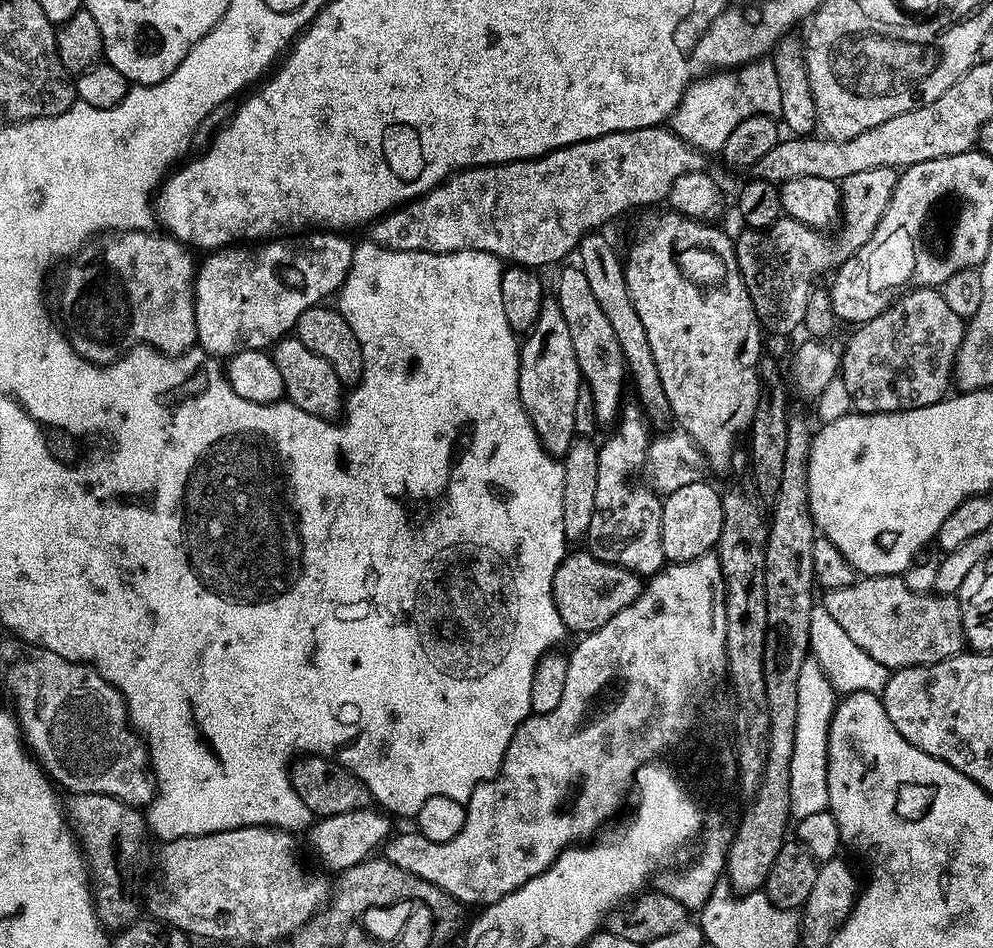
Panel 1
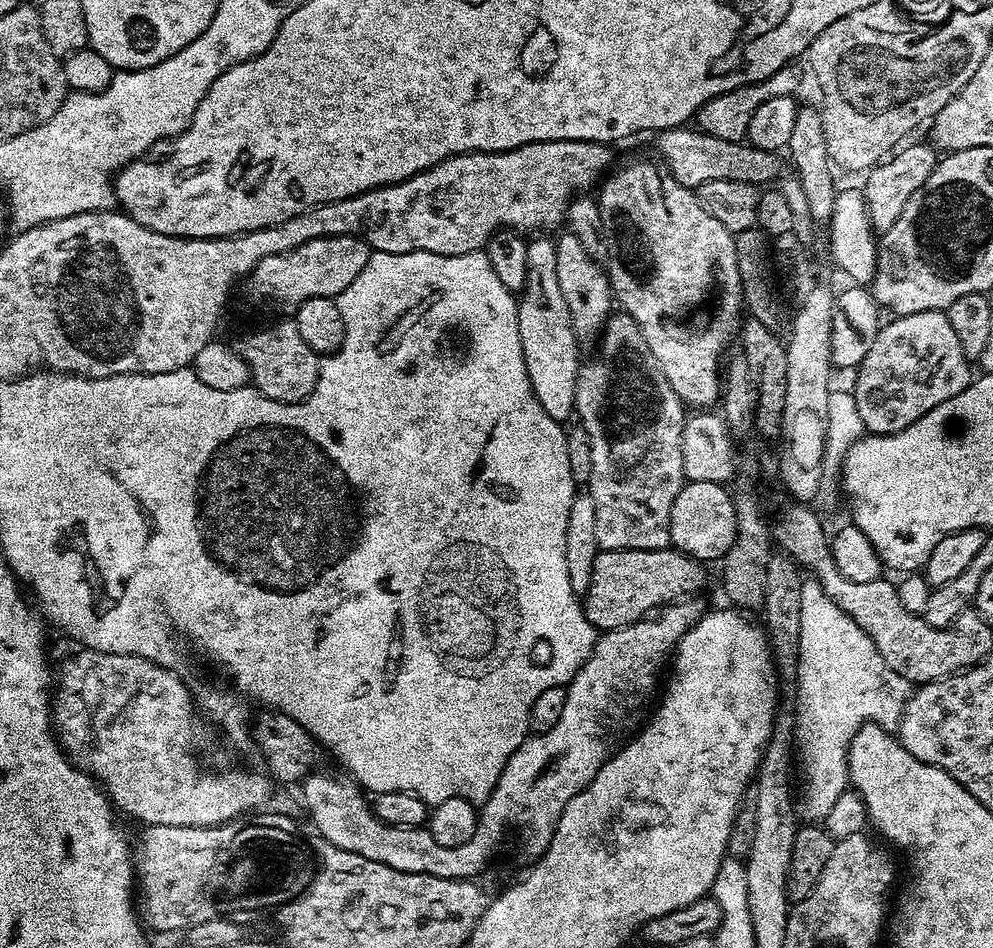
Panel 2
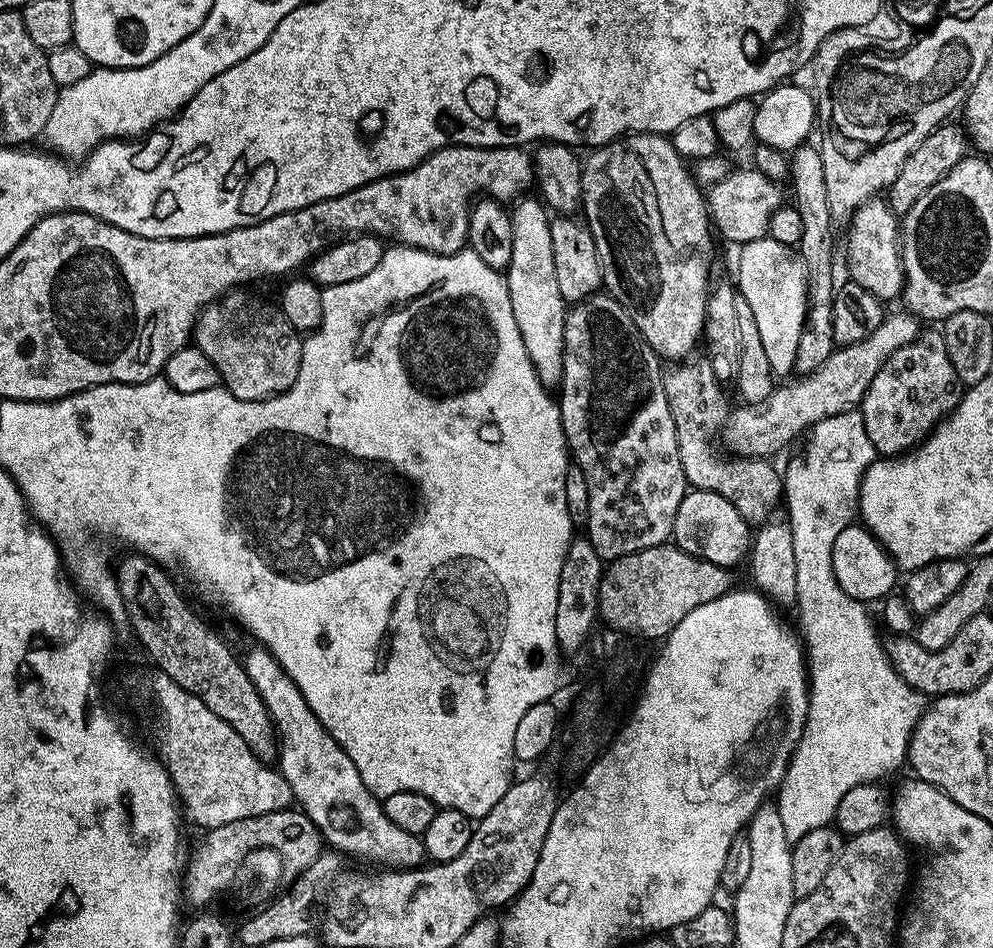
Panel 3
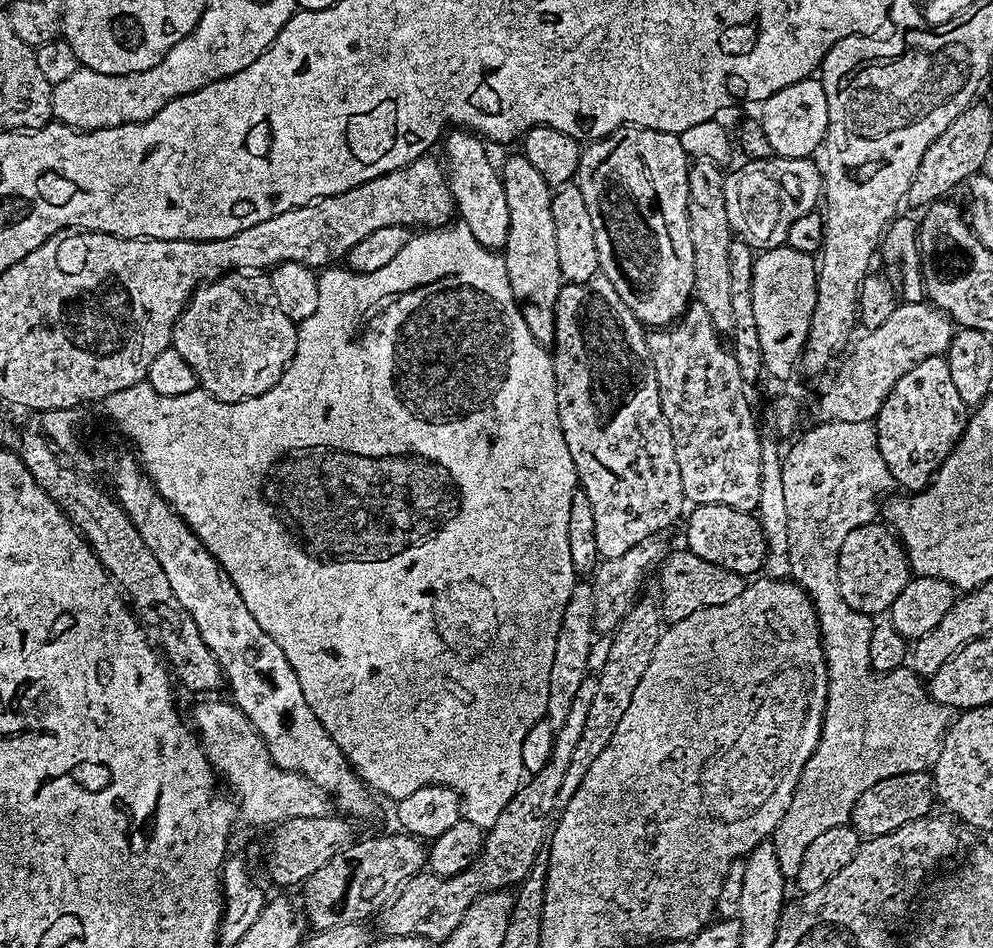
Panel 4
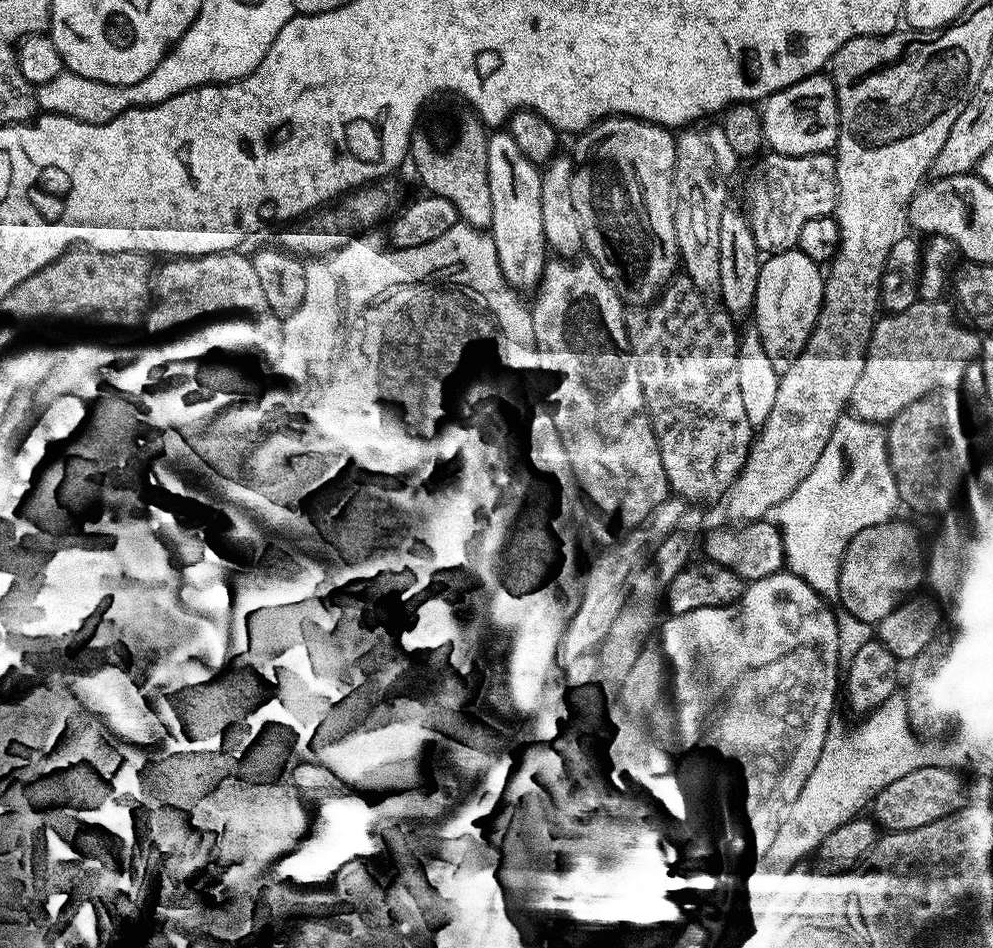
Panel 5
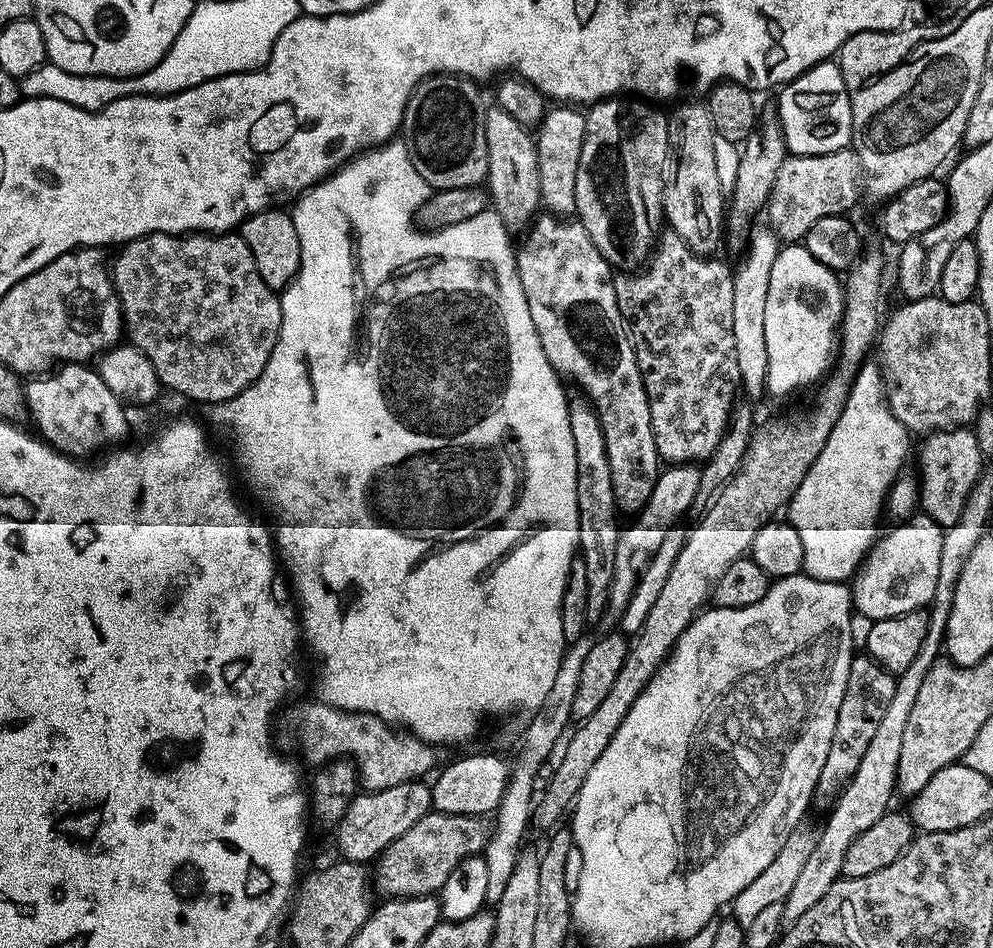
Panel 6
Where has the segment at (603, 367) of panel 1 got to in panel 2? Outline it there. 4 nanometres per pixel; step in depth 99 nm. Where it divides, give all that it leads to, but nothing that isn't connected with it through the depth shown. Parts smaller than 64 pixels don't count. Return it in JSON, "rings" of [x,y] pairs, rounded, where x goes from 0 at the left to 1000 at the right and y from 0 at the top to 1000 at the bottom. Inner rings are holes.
{"rings":[[[567,247],[568,249],[559,250],[560,271],[562,272],[562,303],[566,306],[566,314],[570,319],[570,327],[574,331],[576,347],[581,360],[599,360],[604,351],[608,349],[608,342],[612,339],[614,330],[618,325],[618,313],[616,304],[612,300],[612,292],[609,284],[604,283],[596,275],[592,268],[593,263],[584,256],[584,250],[579,247]]]}

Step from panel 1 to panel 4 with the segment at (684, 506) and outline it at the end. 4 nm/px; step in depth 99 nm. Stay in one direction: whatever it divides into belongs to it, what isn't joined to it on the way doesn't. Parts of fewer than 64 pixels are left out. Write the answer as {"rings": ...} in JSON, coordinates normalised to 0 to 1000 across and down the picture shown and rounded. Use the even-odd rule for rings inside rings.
{"rings":[[[702,532],[696,539],[692,541],[693,554],[689,557],[692,581],[711,589],[711,593],[719,593],[719,597],[731,597],[731,601],[739,601],[739,605],[750,610],[760,609],[768,600],[772,570],[758,541],[722,532]]]}

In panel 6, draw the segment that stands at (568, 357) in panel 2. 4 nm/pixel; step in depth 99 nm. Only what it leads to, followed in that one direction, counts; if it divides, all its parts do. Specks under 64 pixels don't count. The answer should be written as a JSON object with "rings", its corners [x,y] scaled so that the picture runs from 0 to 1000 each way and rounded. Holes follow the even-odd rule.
{"rings":[[[498,112],[488,117],[487,136],[491,159],[489,201],[494,218],[506,229],[513,242],[527,242],[545,218],[542,200],[542,162],[537,140],[518,129],[518,124],[510,120],[510,116]]]}

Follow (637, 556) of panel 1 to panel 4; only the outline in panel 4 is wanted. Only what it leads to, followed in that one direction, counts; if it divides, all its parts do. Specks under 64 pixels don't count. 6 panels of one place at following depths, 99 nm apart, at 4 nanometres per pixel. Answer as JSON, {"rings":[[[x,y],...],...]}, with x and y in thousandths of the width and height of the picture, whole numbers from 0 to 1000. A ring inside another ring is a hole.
{"rings":[[[606,289],[585,300],[565,299],[558,335],[560,339],[558,340],[558,357],[554,364],[554,374],[560,400],[562,441],[566,449],[566,458],[570,462],[574,483],[580,493],[583,514],[588,517],[590,524],[594,525],[594,538],[598,538],[598,572],[602,572],[602,588],[610,591],[626,589],[626,584],[630,584],[630,580],[638,580],[652,570],[664,566],[666,564],[664,561],[671,560],[684,546],[685,539],[687,539],[687,544],[691,536],[689,518],[687,517],[687,500],[683,500],[683,483],[679,483],[679,466],[675,462],[675,449],[667,437],[663,403],[657,392],[657,379],[653,372],[651,346],[633,327],[630,319],[626,319],[626,314],[622,314],[622,306],[618,306],[618,302],[614,302],[614,297]]]}

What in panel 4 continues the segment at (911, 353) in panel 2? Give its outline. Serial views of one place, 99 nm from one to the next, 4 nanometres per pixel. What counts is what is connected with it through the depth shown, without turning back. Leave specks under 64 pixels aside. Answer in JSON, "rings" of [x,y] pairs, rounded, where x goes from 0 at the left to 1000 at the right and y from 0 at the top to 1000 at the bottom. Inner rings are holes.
{"rings":[[[938,376],[912,390],[912,395],[900,403],[900,411],[896,411],[892,424],[888,424],[880,444],[884,475],[888,487],[892,487],[895,503],[901,509],[903,506],[914,521],[935,514],[949,486],[966,466],[976,438],[976,427],[969,424],[957,400],[957,386],[951,376]]]}

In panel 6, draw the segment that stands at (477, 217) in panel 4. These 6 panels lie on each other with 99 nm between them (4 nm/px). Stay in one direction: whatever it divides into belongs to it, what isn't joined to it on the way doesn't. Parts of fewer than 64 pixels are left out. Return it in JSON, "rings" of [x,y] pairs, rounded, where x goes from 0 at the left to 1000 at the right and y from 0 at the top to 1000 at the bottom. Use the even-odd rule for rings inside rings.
{"rings":[[[440,78],[422,85],[411,103],[405,132],[405,150],[411,156],[411,166],[432,199],[481,198],[491,188],[491,159],[487,120],[489,109],[483,102],[480,85],[458,78]]]}

